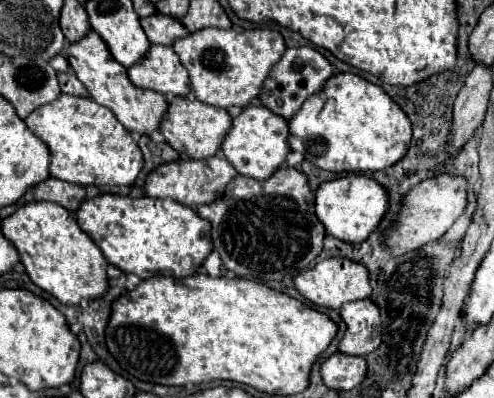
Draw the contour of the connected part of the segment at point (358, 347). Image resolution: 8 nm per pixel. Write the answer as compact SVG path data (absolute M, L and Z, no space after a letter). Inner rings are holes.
M365 298L341 308L347 332L339 344L339 352L351 356L367 356L381 344L381 312L379 306Z

